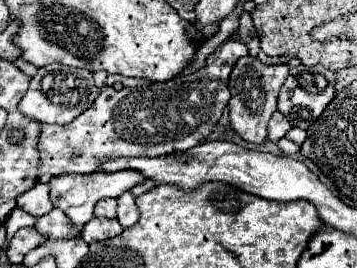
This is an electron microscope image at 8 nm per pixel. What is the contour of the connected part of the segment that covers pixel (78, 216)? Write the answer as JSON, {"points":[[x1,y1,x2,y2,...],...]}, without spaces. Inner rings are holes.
{"points":[[124,169,124,171,116,171,116,173,90,173,90,175,74,175,74,173,66,173,66,175,58,175,50,181,50,199,54,203,54,207,62,209,64,215,68,217,70,225,76,229,82,229,84,223,88,223,94,217,94,205,100,199,106,197,116,197,122,195,126,191,130,191,134,185,142,183,144,177,136,171]]}

